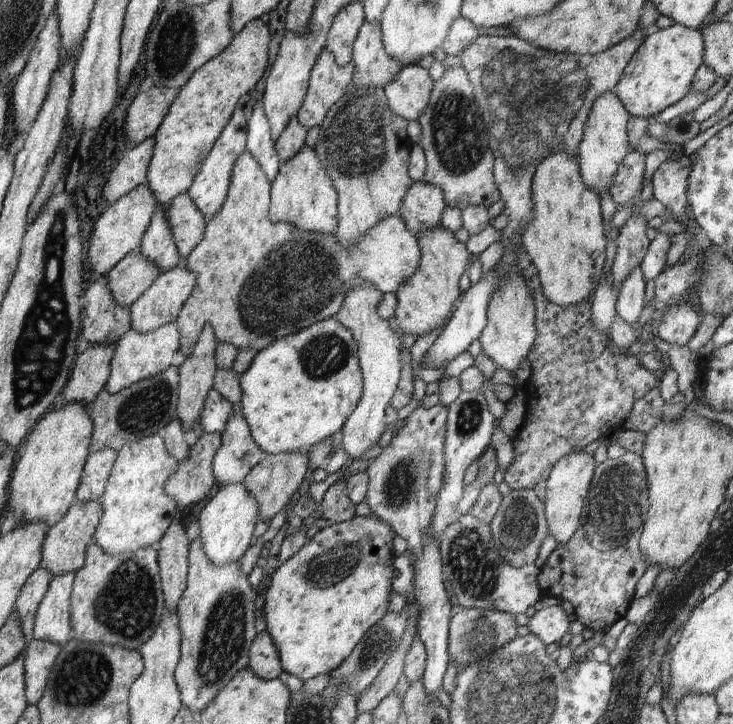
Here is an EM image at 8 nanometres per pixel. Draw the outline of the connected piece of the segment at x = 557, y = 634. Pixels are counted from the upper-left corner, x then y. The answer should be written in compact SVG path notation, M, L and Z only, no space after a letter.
M561 605L544 606L538 612L530 613L528 630L544 645L559 643L562 637L569 632L572 614Z

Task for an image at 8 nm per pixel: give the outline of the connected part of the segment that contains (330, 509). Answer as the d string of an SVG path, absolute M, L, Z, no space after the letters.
M338 480L329 488L322 500L319 510L322 512L322 518L330 520L332 524L347 522L356 516L355 505L347 498L346 492L347 480Z

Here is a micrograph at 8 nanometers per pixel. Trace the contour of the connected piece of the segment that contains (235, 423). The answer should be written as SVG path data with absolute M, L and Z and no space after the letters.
M234 405L234 414L227 420L220 449L212 462L215 480L222 485L243 484L248 472L265 456L252 439L240 408Z

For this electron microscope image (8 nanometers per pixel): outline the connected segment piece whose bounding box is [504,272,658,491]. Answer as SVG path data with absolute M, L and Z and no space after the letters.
M524 272L521 275L534 300L538 336L527 356L527 360L532 364L530 386L526 389L528 394L532 394L528 395L528 415L523 428L513 441L514 462L504 474L504 483L511 491L535 488L539 482L549 478L554 464L564 456L570 455L570 452L580 452L599 438L608 438L616 431L622 430L634 404L656 387L658 379L657 373L644 368L639 356L622 354L624 349L612 342L609 333L596 332L598 328L590 318L591 296L574 306L558 306L544 297L538 272Z

